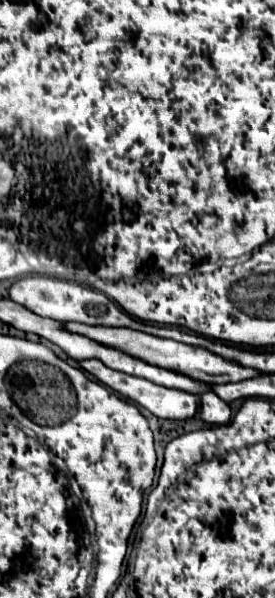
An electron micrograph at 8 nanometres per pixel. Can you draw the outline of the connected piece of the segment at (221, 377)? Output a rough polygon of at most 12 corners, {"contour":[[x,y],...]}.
{"contour":[[65,323],[123,353],[207,383],[259,375],[237,363],[133,329]]}

